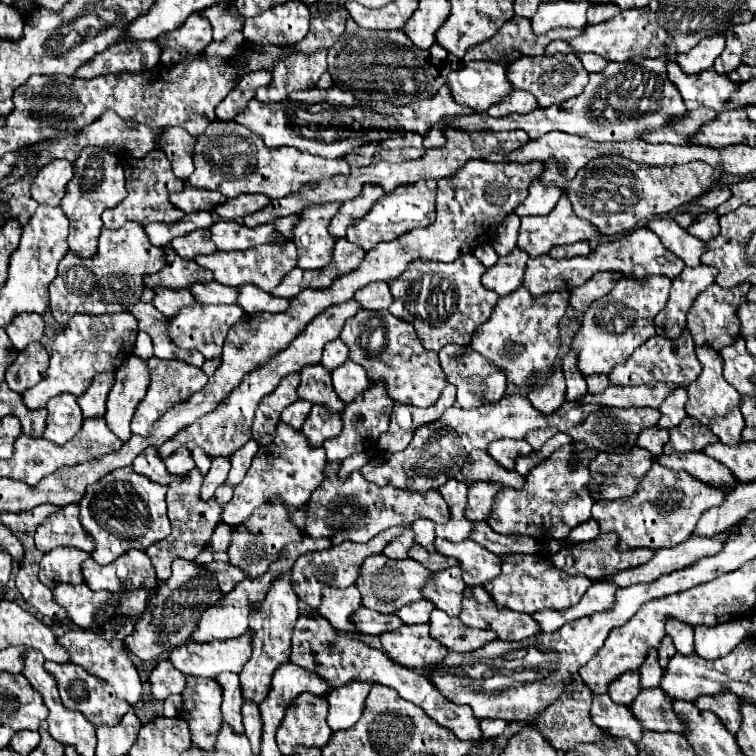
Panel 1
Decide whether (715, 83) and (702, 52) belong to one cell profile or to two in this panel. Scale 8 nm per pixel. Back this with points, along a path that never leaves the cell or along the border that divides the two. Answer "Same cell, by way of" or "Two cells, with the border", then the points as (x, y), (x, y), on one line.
Two cells, with the border (674, 58), (680, 65), (680, 68), (689, 75), (696, 75), (713, 68)

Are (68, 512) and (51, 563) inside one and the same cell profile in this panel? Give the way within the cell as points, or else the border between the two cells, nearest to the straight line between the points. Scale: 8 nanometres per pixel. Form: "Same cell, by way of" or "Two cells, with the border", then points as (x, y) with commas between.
Two cells, with the border (44, 554), (47, 554), (48, 552), (51, 552), (54, 548), (60, 546), (79, 548), (80, 550), (85, 550), (86, 552), (91, 553)

